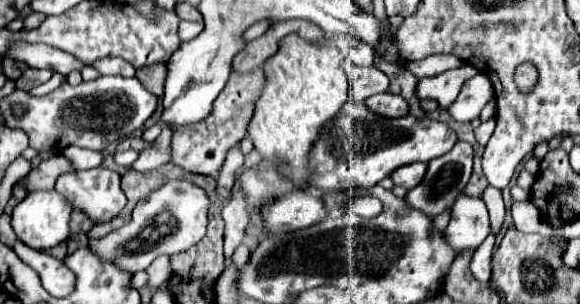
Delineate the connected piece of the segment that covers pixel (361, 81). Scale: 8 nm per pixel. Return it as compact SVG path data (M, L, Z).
M350 63L346 67L348 95L354 101L366 101L370 95L388 91L388 77L376 67L358 67Z

